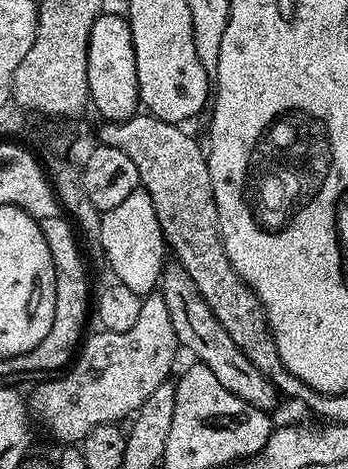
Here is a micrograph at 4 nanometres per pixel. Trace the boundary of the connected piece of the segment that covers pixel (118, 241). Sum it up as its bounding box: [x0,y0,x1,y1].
[99,188,165,296]

